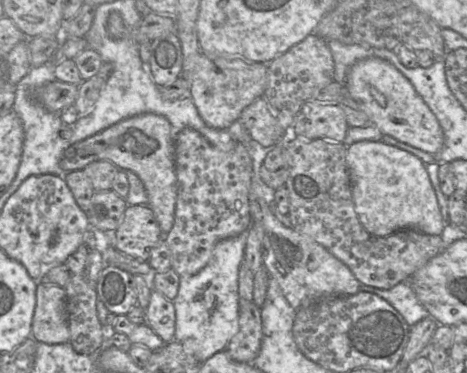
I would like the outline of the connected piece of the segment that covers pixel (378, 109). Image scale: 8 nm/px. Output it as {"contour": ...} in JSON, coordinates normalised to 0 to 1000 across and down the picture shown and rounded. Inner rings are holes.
{"contour":[[[784,155],[762,166],[747,188],[739,233],[790,314],[792,335],[820,362],[936,416],[951,389],[951,357],[921,290],[893,252],[878,217],[839,172],[814,155]]]}

